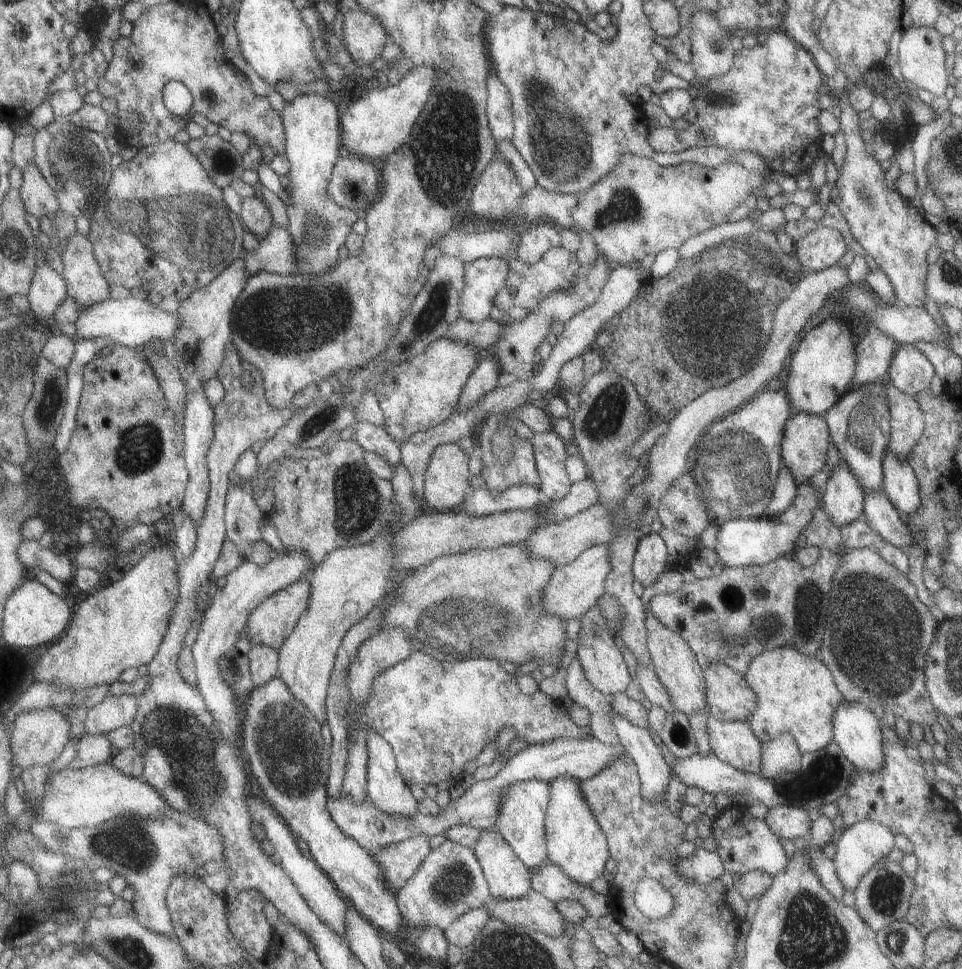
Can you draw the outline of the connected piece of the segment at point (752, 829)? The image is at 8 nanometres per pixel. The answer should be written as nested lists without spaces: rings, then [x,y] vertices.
[[[730,805],[712,822],[712,837],[718,842],[716,853],[722,860],[726,872],[744,875],[746,872],[759,871],[775,877],[784,872],[790,858],[781,847],[778,839],[764,819],[753,818],[747,808]]]

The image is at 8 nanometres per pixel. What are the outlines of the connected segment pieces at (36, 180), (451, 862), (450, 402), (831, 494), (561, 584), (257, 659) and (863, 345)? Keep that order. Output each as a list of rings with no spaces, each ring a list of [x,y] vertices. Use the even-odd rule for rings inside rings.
[[[32,162],[23,171],[23,184],[19,188],[26,206],[27,212],[34,217],[52,218],[60,213],[60,200],[56,190],[48,184],[42,170],[35,162]]]
[[[448,839],[424,860],[420,870],[398,893],[398,901],[410,924],[428,924],[445,932],[456,920],[461,920],[466,912],[487,903],[489,896],[489,884],[474,850]]]
[[[446,337],[432,342],[416,358],[400,365],[395,365],[378,386],[377,398],[384,410],[384,430],[405,444],[418,432],[429,430],[449,420],[461,404],[462,394],[469,384],[472,370],[480,363],[478,349],[466,342],[456,342]]]
[[[840,463],[822,491],[821,506],[834,527],[841,529],[863,514],[865,492],[858,478]]]
[[[606,543],[592,546],[585,552],[582,552],[570,564],[562,567],[556,567],[548,584],[542,590],[542,612],[548,616],[558,616],[566,623],[570,619],[582,617],[590,608],[593,608],[599,602],[604,593],[604,580],[610,574],[612,564],[608,560],[608,546]]]
[[[256,644],[248,654],[251,662],[251,672],[256,684],[260,688],[278,677],[280,651],[266,644]]]
[[[870,326],[864,340],[854,348],[856,366],[854,366],[854,376],[846,391],[885,380],[890,362],[899,346],[896,340],[888,338],[886,334],[878,332],[878,328]]]

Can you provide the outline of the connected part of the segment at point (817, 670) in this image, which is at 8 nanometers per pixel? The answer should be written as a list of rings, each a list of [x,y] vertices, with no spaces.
[[[777,647],[752,660],[744,676],[758,700],[754,714],[747,720],[758,741],[764,743],[782,732],[790,732],[802,754],[821,751],[832,742],[834,712],[842,708],[844,696],[834,683],[832,672],[817,655]]]

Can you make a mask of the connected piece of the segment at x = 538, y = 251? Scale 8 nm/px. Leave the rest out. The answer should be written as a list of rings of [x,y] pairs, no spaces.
[[[550,220],[532,222],[528,230],[520,234],[520,244],[515,256],[526,264],[538,262],[544,252],[560,246],[560,234],[557,230],[558,226]]]

